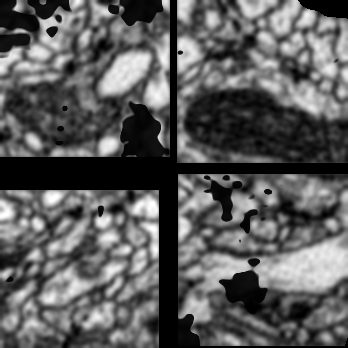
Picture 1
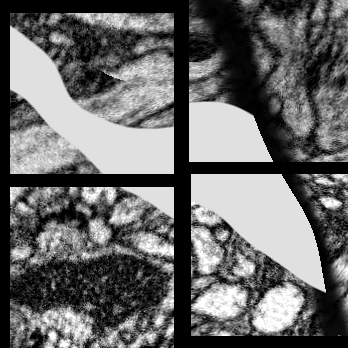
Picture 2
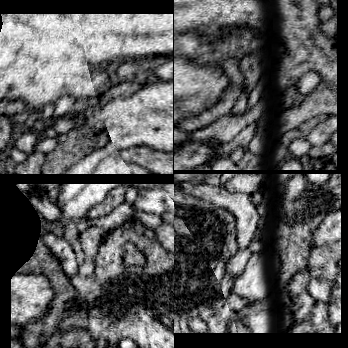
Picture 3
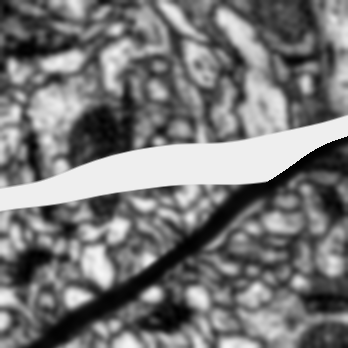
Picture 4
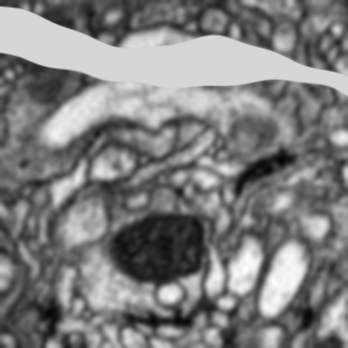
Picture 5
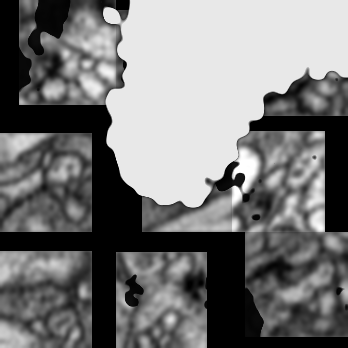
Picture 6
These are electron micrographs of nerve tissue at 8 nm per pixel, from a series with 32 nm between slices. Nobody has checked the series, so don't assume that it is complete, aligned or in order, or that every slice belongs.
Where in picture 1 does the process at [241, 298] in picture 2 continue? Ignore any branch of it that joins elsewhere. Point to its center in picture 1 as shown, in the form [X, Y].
[162, 87]

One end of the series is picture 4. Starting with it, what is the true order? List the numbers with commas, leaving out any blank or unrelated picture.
4, 5, 6, 3, 2, 1

